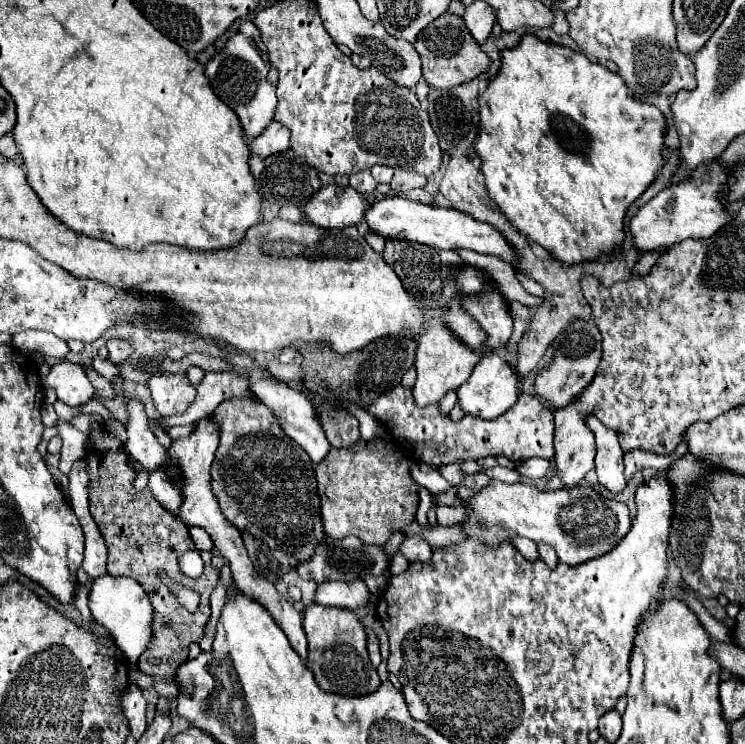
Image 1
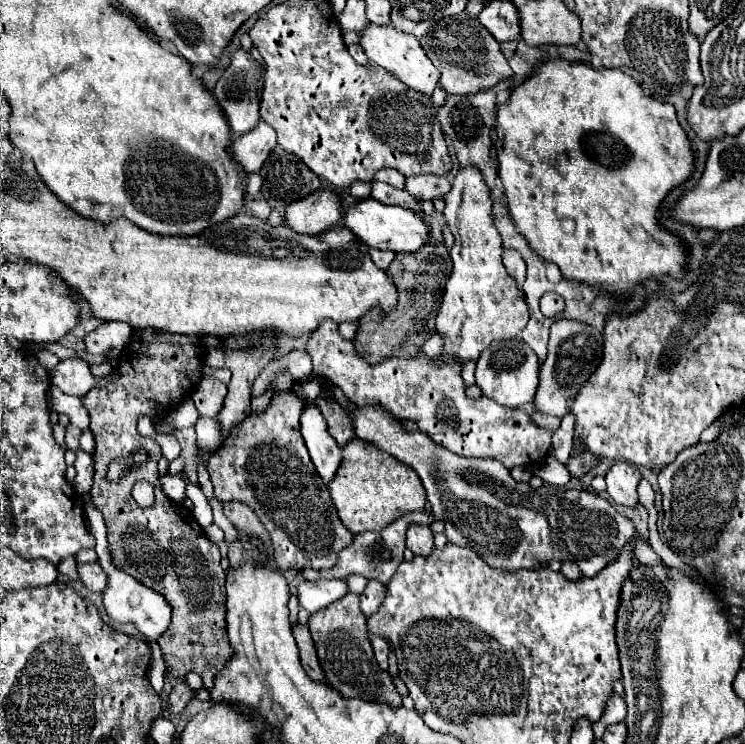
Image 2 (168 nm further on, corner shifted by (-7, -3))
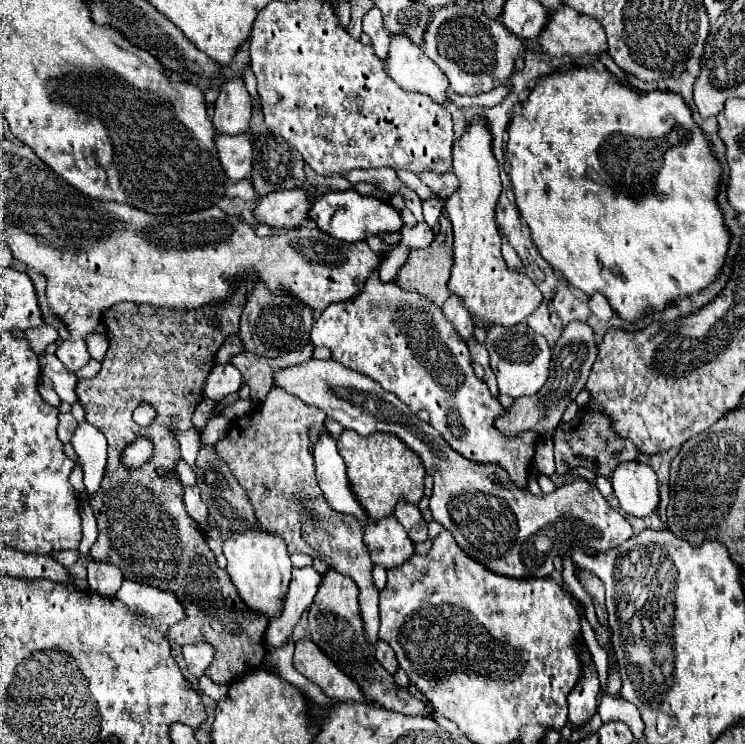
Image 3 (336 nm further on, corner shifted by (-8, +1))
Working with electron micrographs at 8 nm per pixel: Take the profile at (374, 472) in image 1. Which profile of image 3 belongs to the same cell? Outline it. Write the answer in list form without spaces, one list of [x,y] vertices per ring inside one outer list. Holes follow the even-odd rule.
[[[344,430],[338,438],[338,450],[348,468],[350,488],[372,522],[390,516],[400,500],[406,500],[410,504],[418,504],[422,500],[424,464],[414,452],[404,448],[396,436],[374,432],[370,438],[360,438],[354,430]]]

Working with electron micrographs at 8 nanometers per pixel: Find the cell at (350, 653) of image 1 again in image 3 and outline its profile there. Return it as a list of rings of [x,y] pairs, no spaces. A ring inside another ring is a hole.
[[[330,570],[324,576],[324,582],[320,584],[320,590],[308,610],[308,624],[310,624],[310,634],[314,644],[352,680],[356,680],[356,684],[360,686],[362,694],[380,704],[386,706],[388,710],[394,712],[402,712],[402,714],[420,714],[420,716],[428,716],[430,714],[430,706],[428,702],[420,702],[414,696],[410,696],[410,692],[406,688],[396,686],[392,674],[388,670],[384,670],[380,666],[380,662],[374,658],[372,650],[374,646],[368,644],[366,636],[364,636],[364,622],[360,616],[360,606],[358,606],[358,590],[356,584],[352,582],[352,578],[344,578],[342,574],[336,574],[334,570]]]

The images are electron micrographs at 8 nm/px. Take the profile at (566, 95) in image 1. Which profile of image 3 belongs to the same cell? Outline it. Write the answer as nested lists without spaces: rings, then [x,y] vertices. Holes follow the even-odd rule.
[[[572,68],[566,72],[554,72],[536,80],[536,88],[528,94],[522,102],[520,114],[516,114],[508,126],[508,144],[506,144],[506,158],[510,160],[510,180],[516,194],[516,206],[520,218],[528,224],[532,232],[532,242],[536,244],[538,252],[550,262],[554,270],[560,270],[564,278],[574,286],[592,296],[592,292],[600,292],[608,298],[612,310],[624,320],[638,320],[648,312],[664,310],[676,296],[688,296],[692,292],[702,290],[722,270],[724,256],[728,250],[728,230],[724,228],[722,212],[718,210],[716,192],[720,182],[720,166],[710,152],[710,142],[702,134],[702,130],[692,120],[692,112],[682,100],[682,96],[674,92],[644,92],[640,94],[630,84],[618,80],[610,70],[594,70],[594,68]],[[618,266],[618,272],[612,268]]]

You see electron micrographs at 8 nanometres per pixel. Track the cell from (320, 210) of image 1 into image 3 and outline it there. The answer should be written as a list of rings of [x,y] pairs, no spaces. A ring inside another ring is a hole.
[[[304,188],[284,190],[262,196],[256,206],[256,218],[274,228],[296,228],[310,220],[312,196]]]

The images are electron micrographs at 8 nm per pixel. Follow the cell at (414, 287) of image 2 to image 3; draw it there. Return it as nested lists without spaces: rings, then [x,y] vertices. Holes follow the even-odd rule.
[[[442,216],[440,218],[440,232],[436,234],[434,242],[428,248],[410,250],[406,264],[400,266],[400,270],[398,270],[398,274],[394,278],[394,284],[404,288],[404,290],[418,292],[428,302],[432,302],[436,306],[442,306],[444,300],[448,298],[450,270],[452,270],[452,226],[450,226],[448,218]]]

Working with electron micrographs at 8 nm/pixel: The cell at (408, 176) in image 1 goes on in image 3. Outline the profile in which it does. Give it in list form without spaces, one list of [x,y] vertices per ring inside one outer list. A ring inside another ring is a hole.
[[[422,172],[420,180],[442,200],[446,200],[448,196],[454,194],[456,186],[458,186],[458,178],[454,176],[454,172],[446,172],[446,174],[434,174],[434,172]]]

